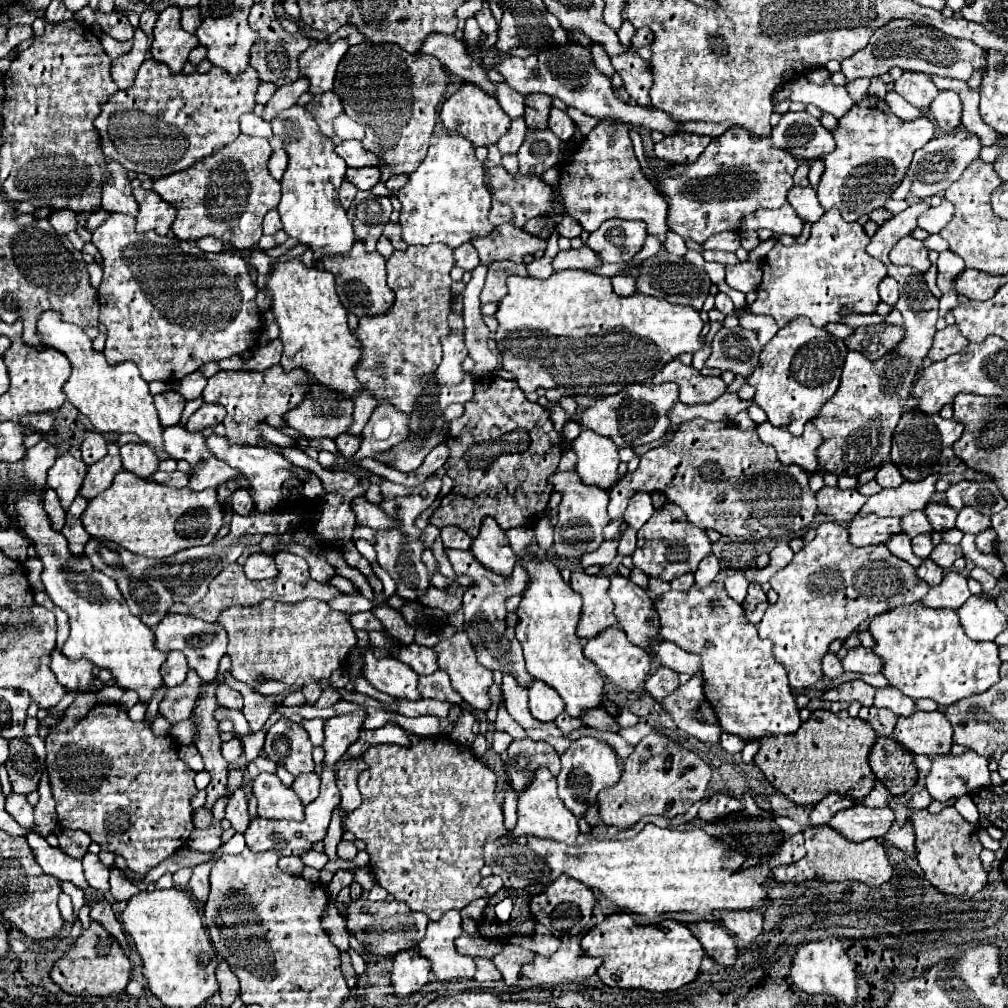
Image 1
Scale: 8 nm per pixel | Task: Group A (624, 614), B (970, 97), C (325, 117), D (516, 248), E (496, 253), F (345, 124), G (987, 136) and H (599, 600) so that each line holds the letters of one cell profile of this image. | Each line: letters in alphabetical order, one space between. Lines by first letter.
A
B G
C
D E
F
H

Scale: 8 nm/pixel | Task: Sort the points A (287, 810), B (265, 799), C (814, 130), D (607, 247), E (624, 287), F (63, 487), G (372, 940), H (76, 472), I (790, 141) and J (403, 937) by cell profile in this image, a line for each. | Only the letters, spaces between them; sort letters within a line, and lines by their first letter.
A B
C I
D
E
F H
G J

